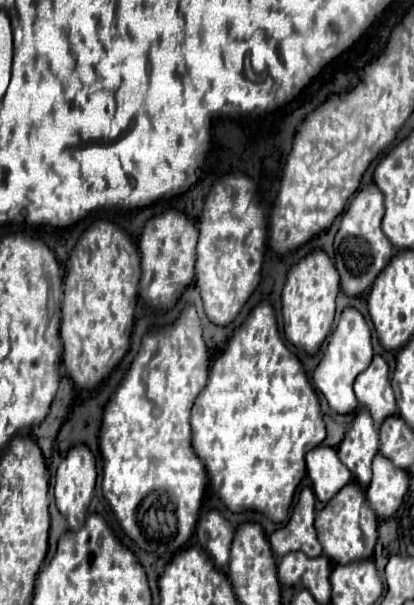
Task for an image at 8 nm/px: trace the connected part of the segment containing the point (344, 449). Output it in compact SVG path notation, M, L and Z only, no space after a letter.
M360 408L354 414L354 420L350 422L338 446L338 456L348 466L354 480L366 488L372 478L370 462L376 454L378 454L378 430L374 426L374 420L370 418L370 412L366 408Z

